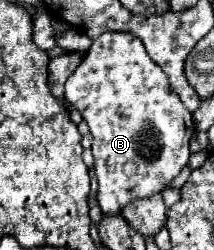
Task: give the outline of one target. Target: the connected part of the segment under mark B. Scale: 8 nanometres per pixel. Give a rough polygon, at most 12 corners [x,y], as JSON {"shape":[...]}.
{"shape":[[96,38],[64,84],[102,214],[186,166],[192,112],[140,38]]}

